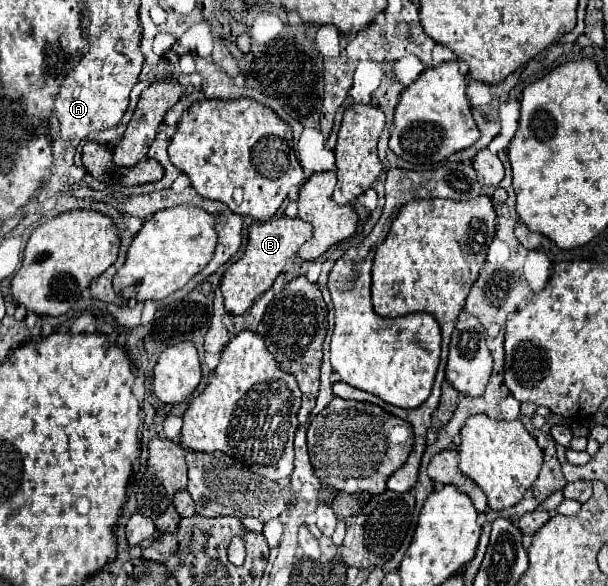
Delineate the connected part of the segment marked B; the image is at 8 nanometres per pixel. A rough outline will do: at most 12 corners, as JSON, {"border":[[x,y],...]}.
{"border":[[275,217],[249,227],[245,255],[221,279],[225,309],[243,315],[271,289],[311,223]]}

